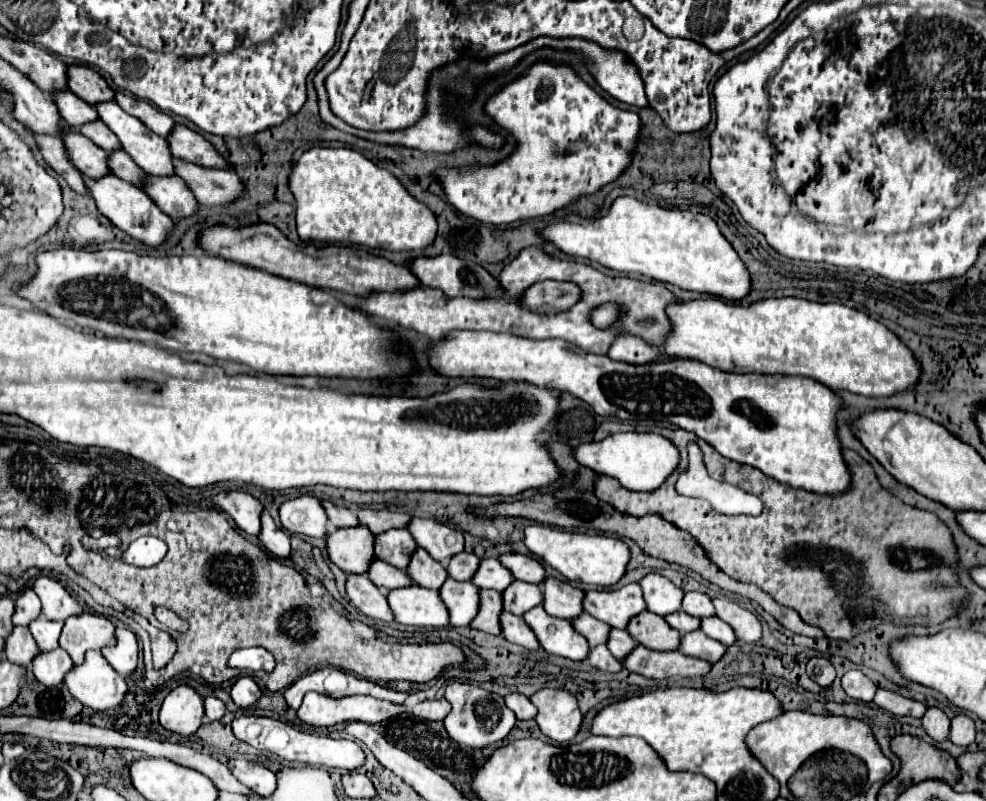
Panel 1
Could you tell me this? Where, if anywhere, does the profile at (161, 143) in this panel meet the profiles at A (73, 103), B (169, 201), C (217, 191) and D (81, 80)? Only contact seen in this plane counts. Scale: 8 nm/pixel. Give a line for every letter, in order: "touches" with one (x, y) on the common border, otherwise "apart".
A: touches (97, 113)
B: touches (162, 176)
C: touches (173, 167)
D: touches (104, 101)

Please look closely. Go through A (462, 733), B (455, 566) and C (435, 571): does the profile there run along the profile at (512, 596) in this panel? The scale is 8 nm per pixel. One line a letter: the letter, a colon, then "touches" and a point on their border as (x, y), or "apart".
A: apart
B: apart
C: apart

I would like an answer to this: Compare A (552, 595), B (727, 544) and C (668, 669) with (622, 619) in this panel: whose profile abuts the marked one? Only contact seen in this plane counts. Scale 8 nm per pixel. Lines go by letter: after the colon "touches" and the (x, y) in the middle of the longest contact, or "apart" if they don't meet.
A: touches (582, 601)
B: apart
C: apart

